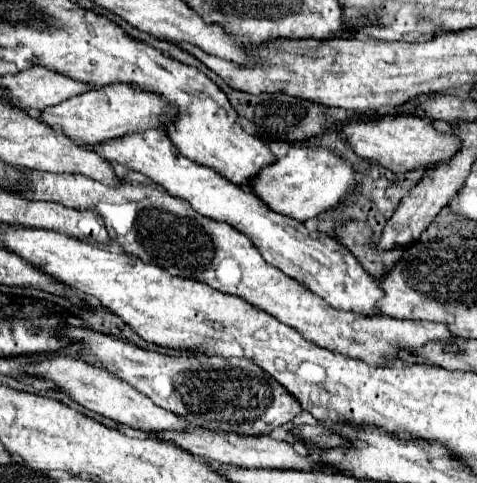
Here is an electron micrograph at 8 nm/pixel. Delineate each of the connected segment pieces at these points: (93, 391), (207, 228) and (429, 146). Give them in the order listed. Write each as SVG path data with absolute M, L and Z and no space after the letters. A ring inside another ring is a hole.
M54 357L54 359L46 359L42 363L36 365L28 365L26 367L28 373L44 377L48 381L54 381L60 391L68 393L74 401L78 401L82 407L96 411L108 419L114 419L120 425L128 425L136 431L144 431L144 433L164 433L164 431L186 431L188 423L184 421L184 417L158 407L156 403L152 403L152 399L148 399L144 393L136 391L130 383L124 383L122 379L116 379L112 373L108 373L106 369L98 369L94 367L90 361L86 359L70 359L70 357Z
M32 171L30 185L20 187L16 193L24 195L28 199L56 201L56 203L62 203L62 205L68 205L68 207L74 207L74 209L90 209L90 211L100 213L102 219L104 219L104 225L108 229L110 239L120 249L124 249L126 253L136 255L144 263L152 263L156 267L162 267L162 269L170 271L170 275L208 283L216 291L238 295L244 301L248 301L250 305L270 313L272 317L276 317L284 325L294 327L300 335L304 335L312 343L318 343L320 347L362 359L362 361L372 363L372 365L388 365L388 363L394 363L394 361L410 361L410 357L418 359L418 351L426 343L442 343L444 349L460 353L458 343L456 343L458 337L452 335L452 331L448 331L448 327L444 327L444 323L400 321L400 319L386 317L386 315L364 317L364 315L352 315L348 311L336 311L336 309L328 307L328 303L324 303L324 299L318 299L318 295L308 291L302 283L298 283L296 279L284 275L280 269L266 263L264 257L258 253L258 249L252 245L252 241L248 241L234 227L230 227L228 223L220 223L220 221L214 221L214 219L208 219L208 217L196 213L190 207L188 201L172 197L166 191L160 191L156 187L138 185L138 183L136 185L124 183L124 185L118 185L118 187L108 187L108 185L94 181L94 179L88 179L84 175L54 175L54 173Z
M384 117L372 123L364 121L352 121L344 123L342 131L346 133L348 143L354 147L356 155L376 161L382 167L394 171L394 173L408 173L418 167L434 167L438 163L446 163L460 151L460 139L452 133L440 133L430 123L426 123L420 117Z

